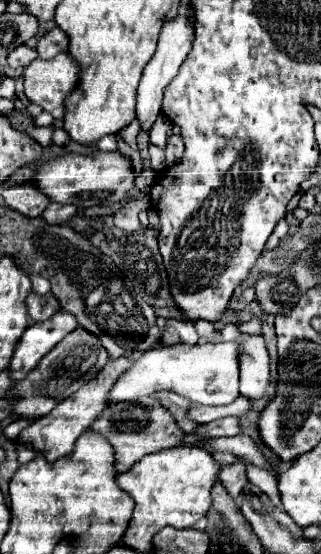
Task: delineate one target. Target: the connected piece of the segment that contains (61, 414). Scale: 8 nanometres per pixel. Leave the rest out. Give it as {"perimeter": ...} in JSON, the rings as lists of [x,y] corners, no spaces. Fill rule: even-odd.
{"perimeter":[[[120,356],[116,360],[110,360],[106,364],[104,370],[100,370],[96,374],[96,378],[92,378],[88,384],[84,384],[84,388],[80,388],[78,392],[74,392],[68,400],[62,400],[48,416],[38,418],[36,422],[32,422],[26,430],[20,432],[18,440],[24,444],[34,446],[36,452],[46,454],[46,458],[52,462],[56,458],[62,458],[66,454],[72,452],[78,436],[92,426],[94,420],[100,418],[100,414],[110,406],[108,404],[108,392],[112,392],[112,384],[116,384],[116,380],[132,366],[132,358],[128,356]]]}

